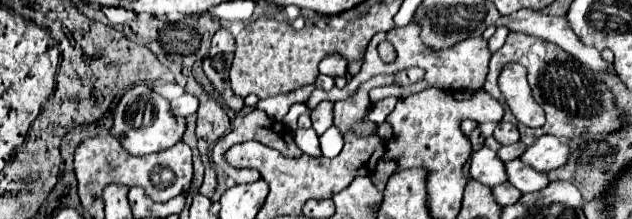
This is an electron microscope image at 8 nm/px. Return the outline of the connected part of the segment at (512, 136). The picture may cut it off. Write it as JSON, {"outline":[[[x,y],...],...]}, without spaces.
{"outline":[[[500,122],[494,130],[494,138],[500,142],[500,144],[514,144],[520,140],[520,132],[514,124],[510,122]]]}

